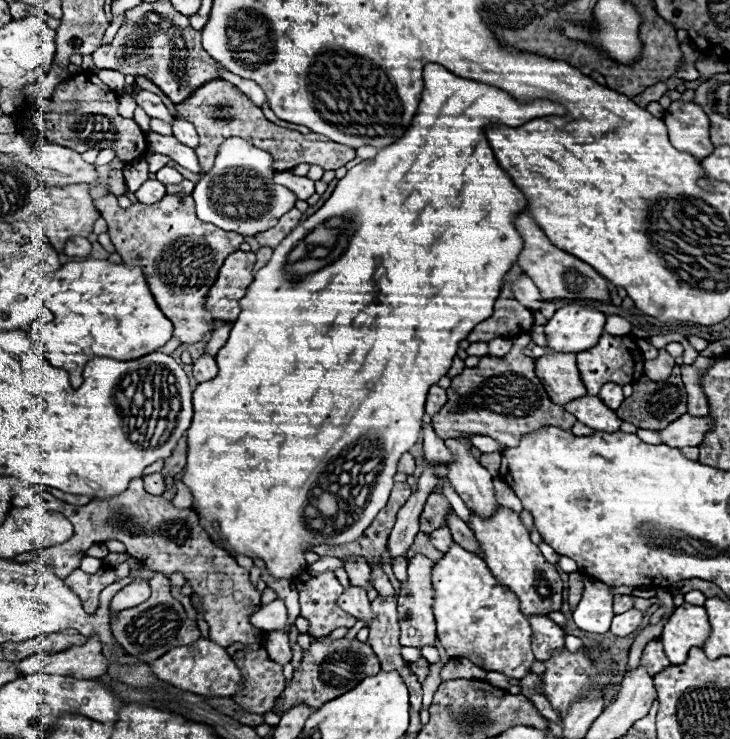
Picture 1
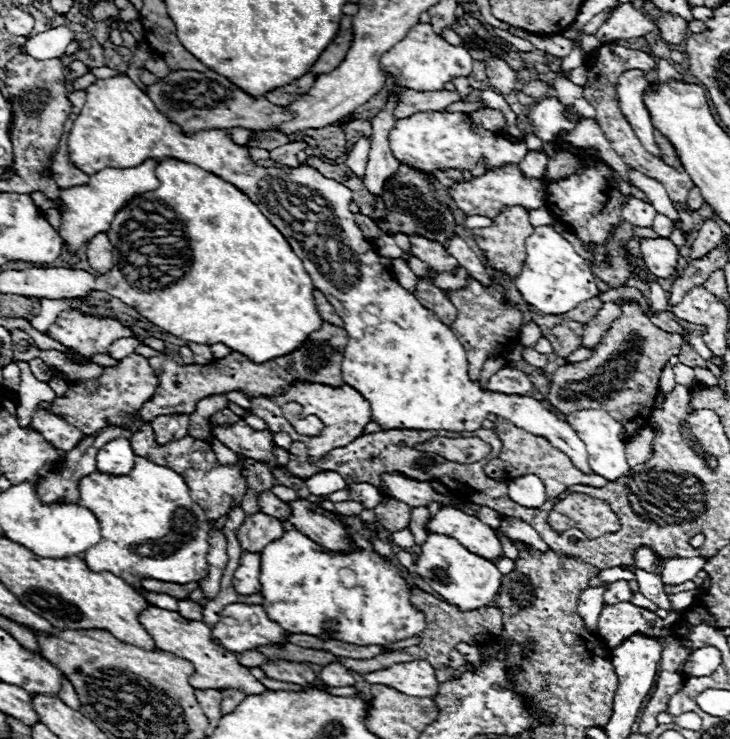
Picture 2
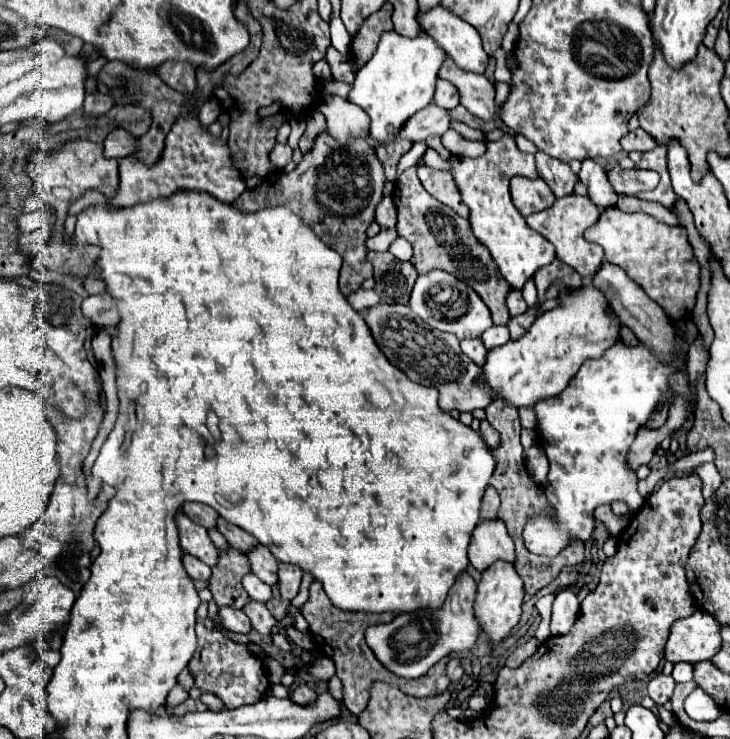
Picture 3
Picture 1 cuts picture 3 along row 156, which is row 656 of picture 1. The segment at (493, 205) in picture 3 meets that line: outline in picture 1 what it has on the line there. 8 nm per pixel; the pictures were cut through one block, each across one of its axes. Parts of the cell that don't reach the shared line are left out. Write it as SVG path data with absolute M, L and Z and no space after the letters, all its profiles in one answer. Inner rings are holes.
M458 544L434 564L432 582L436 590L434 616L438 638L452 658L476 654L482 658L486 672L502 672L510 678L522 680L532 672L532 628L528 618L518 610L518 600L510 590L502 588L486 562Z

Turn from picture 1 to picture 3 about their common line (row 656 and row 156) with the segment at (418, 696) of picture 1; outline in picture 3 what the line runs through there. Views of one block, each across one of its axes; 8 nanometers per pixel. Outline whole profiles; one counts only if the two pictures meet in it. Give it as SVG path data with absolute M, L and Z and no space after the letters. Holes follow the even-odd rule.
M394 140L386 146L378 146L376 148L376 154L378 158L382 160L384 164L384 170L386 170L386 180L388 182L396 182L396 166L398 166L398 160L402 158L402 154L406 154L408 150L412 148L412 142L410 140Z

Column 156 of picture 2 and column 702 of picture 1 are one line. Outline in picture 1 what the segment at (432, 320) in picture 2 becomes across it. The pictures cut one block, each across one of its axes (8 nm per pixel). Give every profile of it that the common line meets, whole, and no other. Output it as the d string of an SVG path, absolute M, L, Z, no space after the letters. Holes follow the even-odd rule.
M680 100L672 102L664 114L664 122L668 126L670 142L674 148L690 152L700 160L712 154L714 144L708 136L710 122L698 104Z

